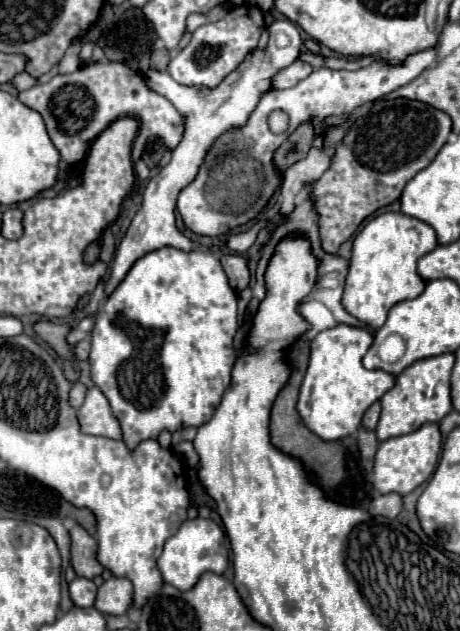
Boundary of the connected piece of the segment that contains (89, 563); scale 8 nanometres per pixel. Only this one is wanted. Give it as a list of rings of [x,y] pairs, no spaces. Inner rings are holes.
[[[74,526],[70,530],[70,562],[72,568],[78,576],[82,578],[94,578],[100,576],[104,572],[104,568],[100,566],[100,562],[96,560],[96,540],[82,528],[82,526]]]

